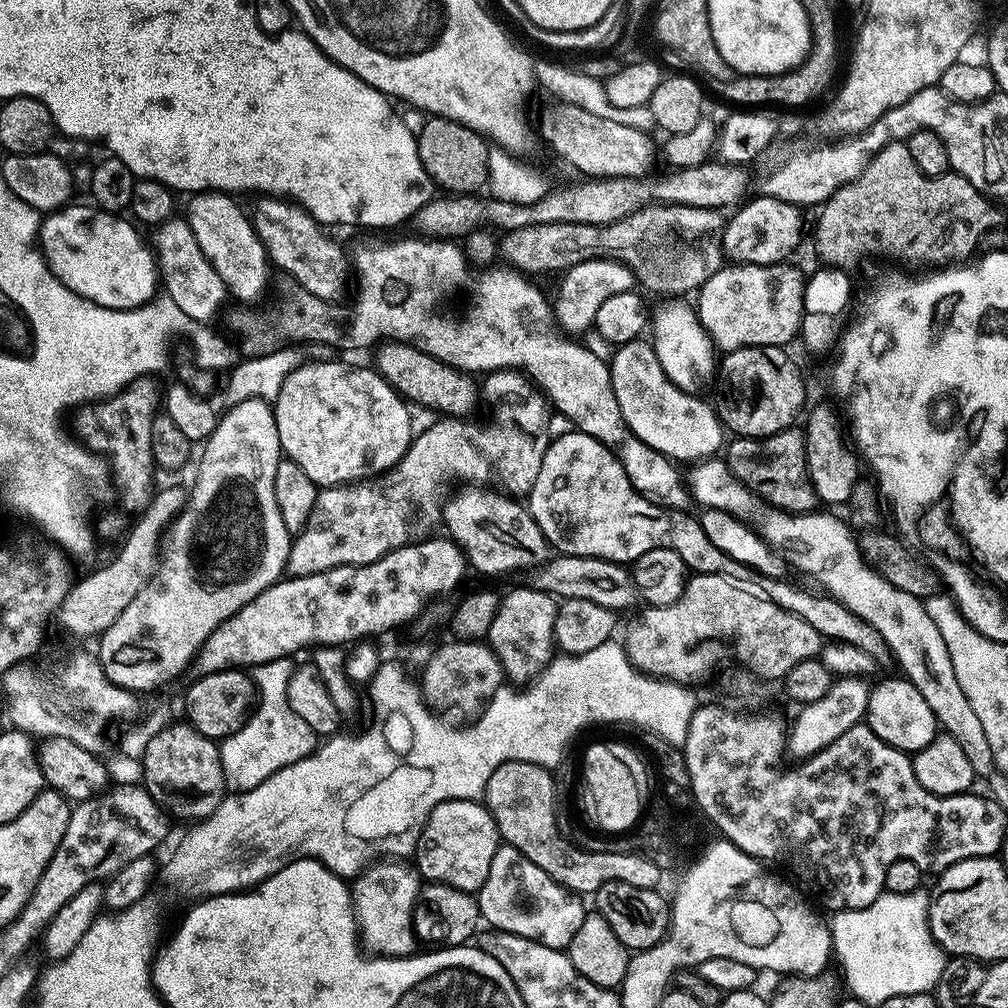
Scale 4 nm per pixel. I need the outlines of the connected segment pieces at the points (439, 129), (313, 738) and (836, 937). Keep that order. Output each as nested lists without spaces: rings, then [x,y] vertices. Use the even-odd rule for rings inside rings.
[[[428,116],[425,124],[421,126],[416,136],[418,146],[418,158],[426,170],[426,174],[432,179],[437,189],[445,188],[443,191],[448,194],[476,194],[487,185],[488,182],[488,153],[490,144],[485,137],[480,136],[474,130],[462,126],[453,120],[447,120],[441,116]]]
[[[291,659],[271,660],[268,664],[257,664],[251,669],[250,675],[258,687],[258,703],[254,711],[248,717],[248,721],[234,734],[224,737],[219,741],[220,757],[222,758],[222,774],[224,775],[224,787],[232,792],[249,792],[254,786],[262,786],[270,774],[278,774],[286,766],[290,766],[299,760],[305,760],[318,747],[318,737],[294,710],[288,701],[288,683],[292,677],[294,664]]]
[[[924,890],[914,892],[903,892],[902,894],[894,894],[893,892],[881,891],[879,895],[872,899],[870,906],[865,908],[845,908],[843,912],[835,913],[830,920],[832,929],[832,947],[834,949],[835,959],[840,959],[844,966],[844,980],[848,983],[848,988],[855,999],[863,1002],[865,1006],[879,1006],[882,1002],[886,1002],[895,996],[905,996],[906,994],[918,994],[919,992],[931,993],[937,987],[940,979],[944,975],[946,965],[946,953],[941,948],[939,942],[932,937],[932,924],[928,921],[928,901],[929,893]]]

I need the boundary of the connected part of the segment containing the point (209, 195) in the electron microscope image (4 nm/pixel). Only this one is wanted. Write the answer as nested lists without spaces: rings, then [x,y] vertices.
[[[198,192],[191,197],[188,204],[186,219],[190,229],[194,232],[194,237],[198,240],[198,245],[202,248],[202,254],[209,260],[210,265],[217,271],[218,277],[222,278],[227,291],[232,296],[236,295],[242,302],[250,302],[252,298],[258,297],[264,290],[268,282],[269,261],[266,259],[264,242],[259,231],[252,229],[252,224],[248,221],[248,216],[235,204],[233,197],[227,192]]]

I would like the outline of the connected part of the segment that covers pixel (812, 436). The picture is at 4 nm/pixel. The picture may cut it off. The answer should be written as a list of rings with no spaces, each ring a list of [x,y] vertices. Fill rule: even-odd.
[[[820,404],[810,412],[807,413],[808,425],[802,428],[808,459],[808,479],[823,503],[825,500],[828,504],[844,504],[847,500],[851,501],[857,491],[856,479],[860,476],[861,461],[846,435],[845,421],[844,424],[840,421],[839,414],[830,405]]]

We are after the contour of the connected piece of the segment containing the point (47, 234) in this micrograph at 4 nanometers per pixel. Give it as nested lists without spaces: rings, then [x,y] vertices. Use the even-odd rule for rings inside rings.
[[[69,203],[63,210],[43,217],[38,233],[38,247],[48,261],[48,269],[58,277],[62,286],[74,290],[74,294],[98,306],[114,310],[141,308],[158,292],[157,260],[153,249],[148,244],[144,245],[139,230],[135,228],[137,225],[131,219],[123,220],[124,216],[115,212],[106,212],[97,206],[87,208],[84,204],[76,203]]]

